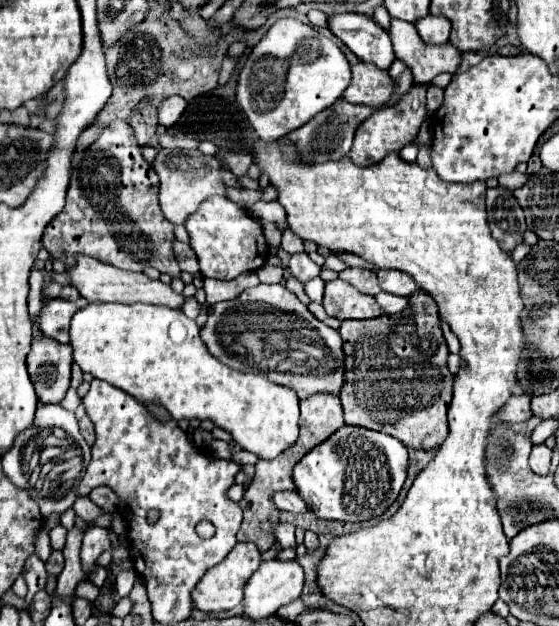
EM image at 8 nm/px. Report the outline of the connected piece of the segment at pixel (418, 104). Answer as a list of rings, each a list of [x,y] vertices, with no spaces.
[[[413,86],[409,90],[409,94],[405,94],[401,98],[399,104],[395,104],[393,108],[383,108],[377,110],[369,120],[365,120],[357,132],[355,132],[355,140],[353,140],[353,148],[349,152],[349,158],[353,164],[359,166],[373,166],[377,162],[381,162],[389,152],[399,152],[403,146],[411,144],[417,138],[419,126],[423,124],[423,120],[427,118],[427,110],[425,110],[425,86]]]

